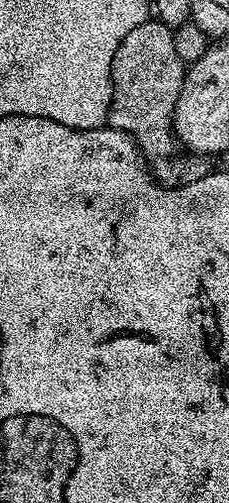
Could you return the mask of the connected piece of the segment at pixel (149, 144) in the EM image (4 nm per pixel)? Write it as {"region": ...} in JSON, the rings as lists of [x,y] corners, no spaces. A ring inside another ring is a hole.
{"region":[[[147,20],[144,24],[132,28],[132,32],[124,36],[120,48],[116,48],[116,56],[112,60],[114,91],[110,101],[109,129],[124,130],[134,139],[138,149],[142,151],[142,157],[146,159],[150,173],[162,186],[196,184],[196,180],[200,180],[212,170],[209,157],[187,152],[174,135],[174,109],[186,79],[186,68],[187,63],[182,62],[180,56],[176,56],[174,30],[157,20]]]}

